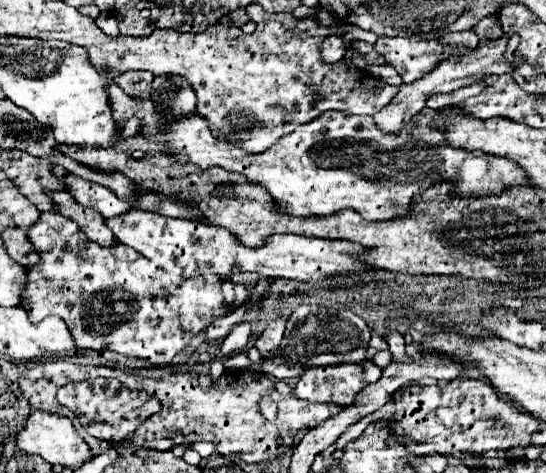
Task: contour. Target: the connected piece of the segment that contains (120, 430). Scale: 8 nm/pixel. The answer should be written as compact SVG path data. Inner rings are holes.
M94 378L94 380L82 380L82 382L68 382L66 386L62 386L58 390L58 402L66 408L70 408L76 418L80 420L80 424L86 428L86 432L94 438L100 440L108 440L108 442L120 442L126 434L134 432L138 422L136 420L144 420L150 414L160 410L160 402L146 394L146 392L136 392L136 390L128 390L124 384L120 384L114 378ZM124 398L132 398L132 400L144 400L144 404L132 404L132 408L128 410L128 418L122 418L122 400Z

